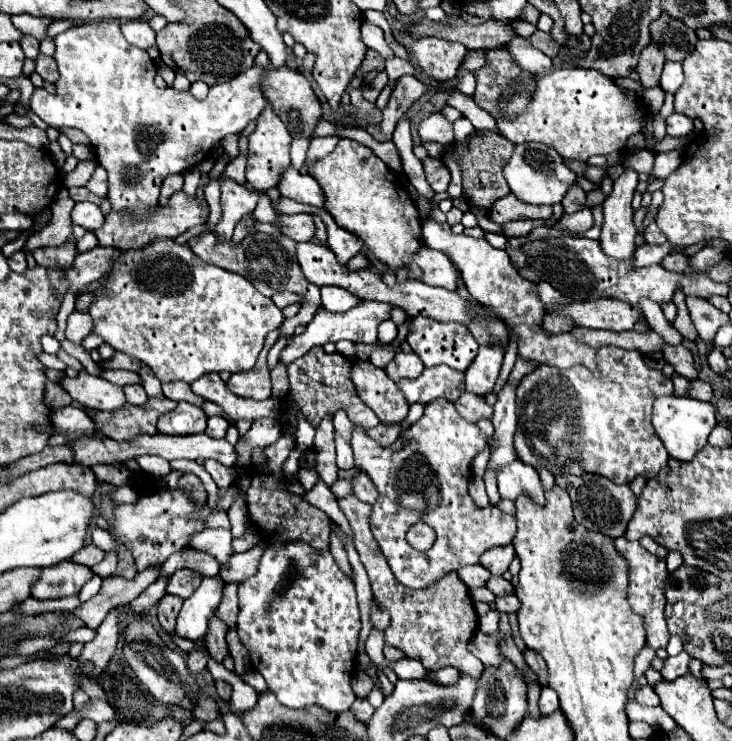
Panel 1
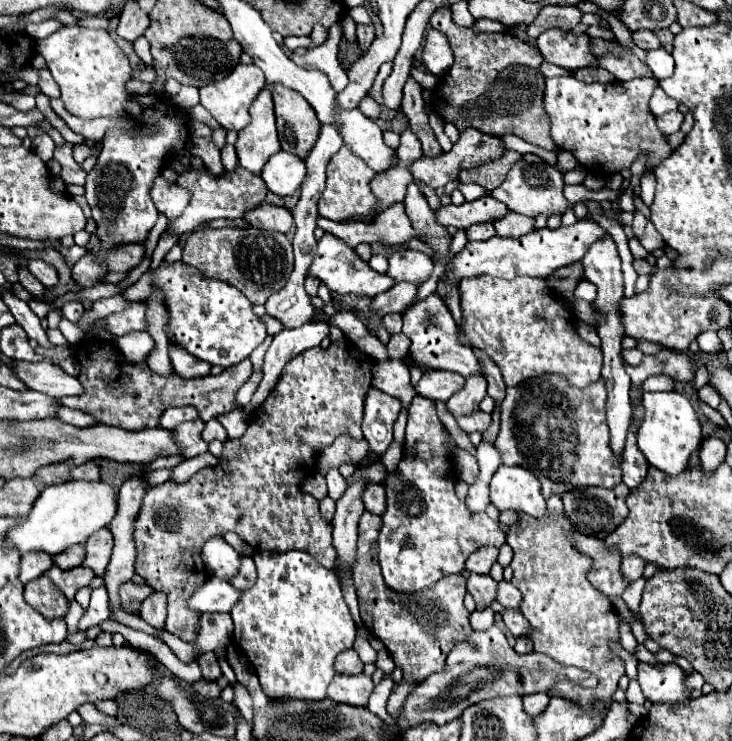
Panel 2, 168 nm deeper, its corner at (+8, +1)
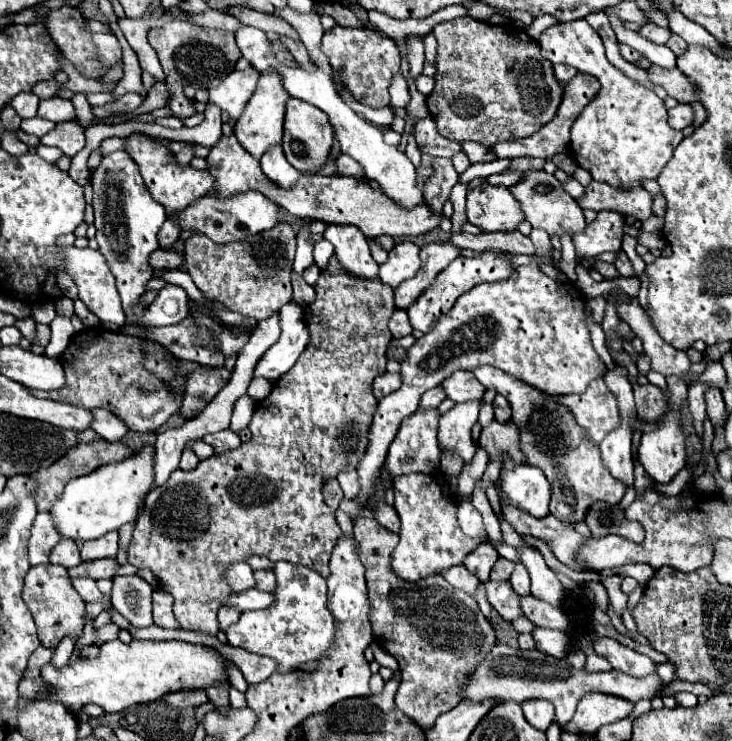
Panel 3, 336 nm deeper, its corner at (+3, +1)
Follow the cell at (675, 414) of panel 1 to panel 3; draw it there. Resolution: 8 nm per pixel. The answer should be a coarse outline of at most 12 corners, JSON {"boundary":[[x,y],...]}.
{"boundary":[[661,373],[665,419],[643,433],[639,461],[653,481],[669,481],[687,459],[681,413]]}

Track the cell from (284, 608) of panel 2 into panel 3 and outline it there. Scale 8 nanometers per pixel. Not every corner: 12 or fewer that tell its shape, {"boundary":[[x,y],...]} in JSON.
{"boundary":[[277,561],[273,605],[243,611],[229,645],[279,673],[321,659],[337,625],[321,573]]}

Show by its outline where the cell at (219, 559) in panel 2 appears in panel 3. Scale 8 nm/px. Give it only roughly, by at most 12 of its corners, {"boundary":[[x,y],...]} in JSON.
{"boundary":[[231,563],[225,569],[227,585],[237,593],[255,585],[247,563]]}

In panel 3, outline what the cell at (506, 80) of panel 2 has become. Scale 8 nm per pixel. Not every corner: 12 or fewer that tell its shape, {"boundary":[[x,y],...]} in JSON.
{"boundary":[[443,21],[427,107],[443,137],[549,123],[563,89],[515,25]]}

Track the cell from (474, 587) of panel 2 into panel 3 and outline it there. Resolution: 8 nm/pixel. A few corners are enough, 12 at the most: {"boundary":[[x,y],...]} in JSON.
{"boundary":[[487,581],[485,593],[493,609],[513,621],[521,615],[519,595],[509,581]]}

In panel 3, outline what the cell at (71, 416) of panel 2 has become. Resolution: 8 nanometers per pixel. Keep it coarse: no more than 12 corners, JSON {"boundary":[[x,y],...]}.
{"boundary":[[95,409],[91,429],[107,441],[119,441],[127,427],[107,409]]}

